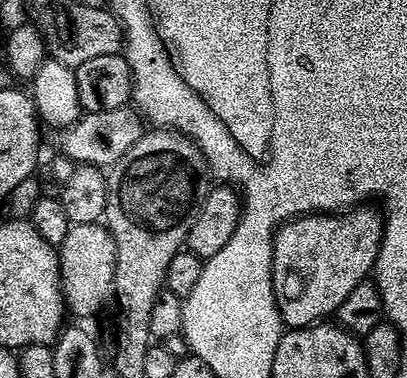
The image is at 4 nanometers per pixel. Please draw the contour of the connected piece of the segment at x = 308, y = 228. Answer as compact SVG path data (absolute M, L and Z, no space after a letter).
M368 208L313 212L283 223L276 231L276 237L272 239L272 296L285 327L311 326L335 315L348 293L373 273L384 239L384 223L379 209L364 209Z

